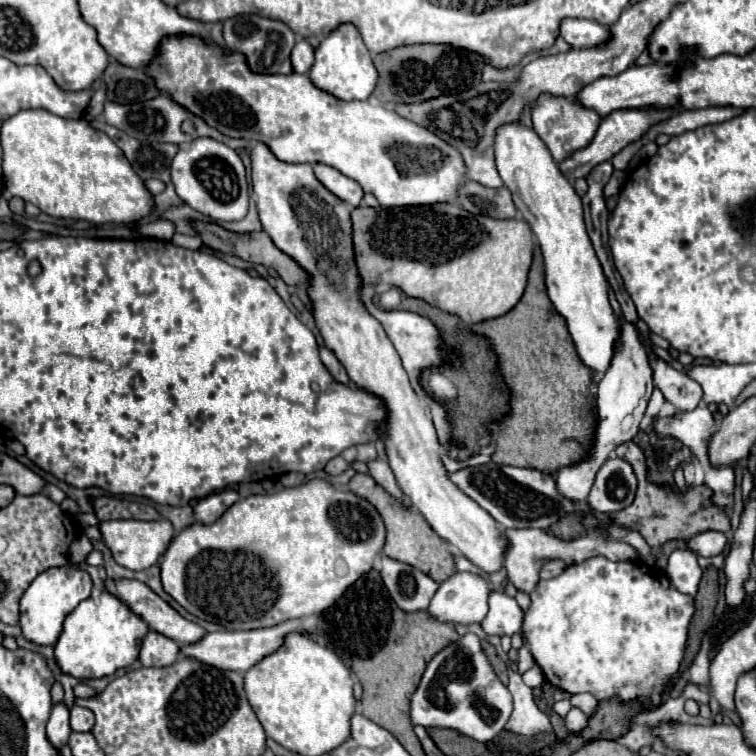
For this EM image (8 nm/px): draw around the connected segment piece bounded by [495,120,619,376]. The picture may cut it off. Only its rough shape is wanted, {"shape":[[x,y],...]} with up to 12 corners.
{"shape":[[521,120],[495,162],[545,258],[577,354],[605,374],[619,336],[581,198]]}

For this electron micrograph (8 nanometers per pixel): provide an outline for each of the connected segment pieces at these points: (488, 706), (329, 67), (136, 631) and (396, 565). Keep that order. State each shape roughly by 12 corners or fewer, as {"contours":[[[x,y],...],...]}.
{"contours":[[[479,638],[441,650],[411,720],[493,740],[513,698]],[[341,24],[315,50],[311,82],[367,100],[377,70],[361,34]],[[103,590],[67,616],[63,672],[111,676],[139,658],[149,624]],[[387,556],[381,578],[403,612],[425,610],[439,584]]]}

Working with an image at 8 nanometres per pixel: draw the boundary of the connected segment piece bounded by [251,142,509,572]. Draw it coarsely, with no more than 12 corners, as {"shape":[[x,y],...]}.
{"shape":[[253,146],[263,230],[309,276],[325,346],[387,402],[399,488],[485,572],[509,546],[451,482],[433,420],[361,302],[351,206]]}

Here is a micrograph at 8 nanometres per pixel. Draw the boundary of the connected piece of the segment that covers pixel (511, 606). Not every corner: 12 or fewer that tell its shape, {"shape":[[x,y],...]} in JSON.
{"shape":[[501,590],[489,594],[481,628],[489,636],[513,636],[523,612]]}

